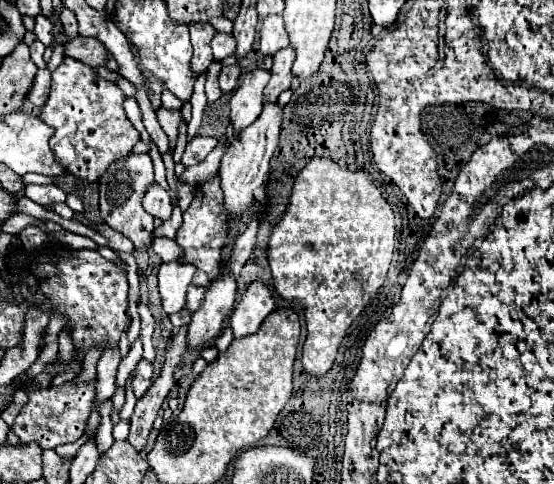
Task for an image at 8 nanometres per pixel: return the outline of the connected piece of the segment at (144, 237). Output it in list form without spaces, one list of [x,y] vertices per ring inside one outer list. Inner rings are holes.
[[[129,154],[117,162],[113,162],[107,172],[99,178],[99,212],[101,218],[105,220],[105,224],[109,224],[113,230],[121,232],[123,236],[127,236],[135,250],[147,250],[151,240],[153,240],[153,216],[149,216],[149,212],[145,212],[145,208],[141,206],[141,200],[145,196],[147,186],[151,184],[153,178],[153,162],[149,158],[149,154]]]

